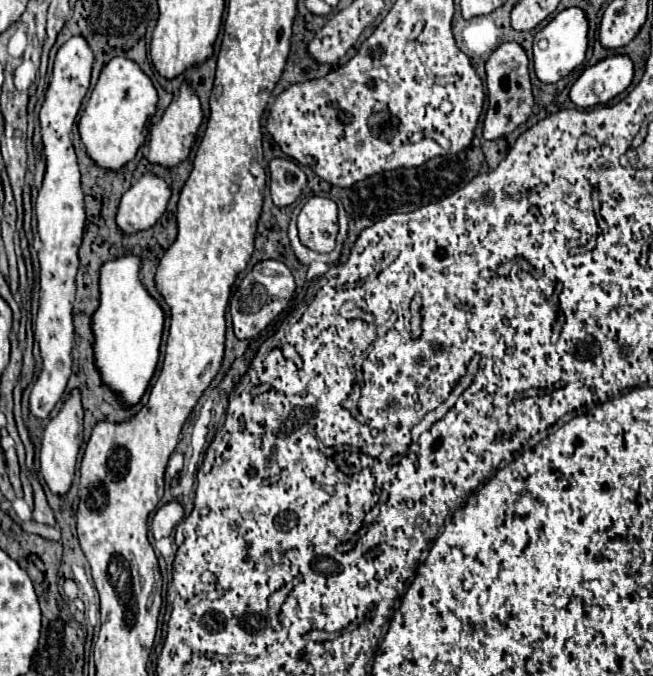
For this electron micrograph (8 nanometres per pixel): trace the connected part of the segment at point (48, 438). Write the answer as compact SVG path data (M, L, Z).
M73 390L71 398L65 400L59 414L55 418L51 418L51 422L45 426L43 440L41 440L41 454L39 454L41 474L43 474L49 490L57 496L67 494L73 484L73 474L75 474L81 442L83 442L83 406L81 406L79 392Z

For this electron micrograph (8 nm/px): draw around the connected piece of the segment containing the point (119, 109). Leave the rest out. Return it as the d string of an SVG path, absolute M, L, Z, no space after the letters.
M111 58L101 70L101 76L89 96L89 102L79 118L81 142L87 154L103 168L119 170L137 154L147 136L147 122L155 114L157 90L151 78L139 68L135 60Z

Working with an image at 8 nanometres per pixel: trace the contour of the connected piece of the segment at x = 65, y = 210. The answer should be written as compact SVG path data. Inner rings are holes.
M71 36L59 50L53 62L53 74L49 80L49 88L45 92L45 102L39 110L41 134L43 134L43 152L47 160L45 178L39 188L39 196L35 202L37 214L37 230L41 238L39 264L41 264L41 298L39 298L39 314L35 322L35 338L41 348L43 368L31 390L29 410L35 418L45 420L57 402L63 398L71 376L71 348L73 348L73 300L75 300L75 274L79 268L77 250L81 246L83 226L85 226L85 206L83 206L83 190L79 180L79 166L75 148L71 142L71 130L75 124L75 116L81 108L81 100L89 90L93 66L93 52L89 44L81 36Z

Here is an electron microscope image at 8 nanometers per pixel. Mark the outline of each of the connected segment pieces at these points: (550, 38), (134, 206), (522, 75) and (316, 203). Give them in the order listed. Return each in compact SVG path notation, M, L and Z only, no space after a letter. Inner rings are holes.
M567 8L559 12L541 32L533 38L533 68L543 84L555 84L565 78L573 68L585 60L587 50L587 18L581 8Z
M151 172L143 174L121 198L117 210L117 224L123 232L135 234L151 228L167 208L171 188L167 182Z
M505 42L489 56L485 70L487 70L489 108L483 122L483 138L497 140L511 134L517 126L527 122L527 118L531 116L533 92L529 82L529 58L517 42Z
M311 196L299 212L297 228L301 244L321 254L331 252L335 248L335 236L339 232L337 204L329 198Z

